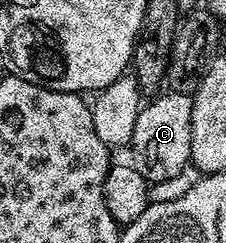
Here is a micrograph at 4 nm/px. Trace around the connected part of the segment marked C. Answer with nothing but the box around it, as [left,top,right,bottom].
[128,91,193,183]

